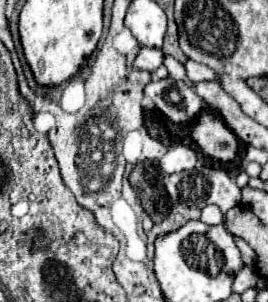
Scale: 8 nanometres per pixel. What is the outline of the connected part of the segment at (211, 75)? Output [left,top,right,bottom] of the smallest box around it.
[183,60,217,84]

